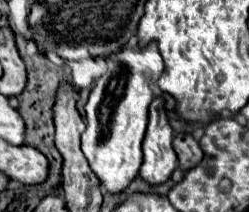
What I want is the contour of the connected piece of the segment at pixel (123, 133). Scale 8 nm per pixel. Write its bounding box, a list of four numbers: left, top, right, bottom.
[82,43,164,195]

